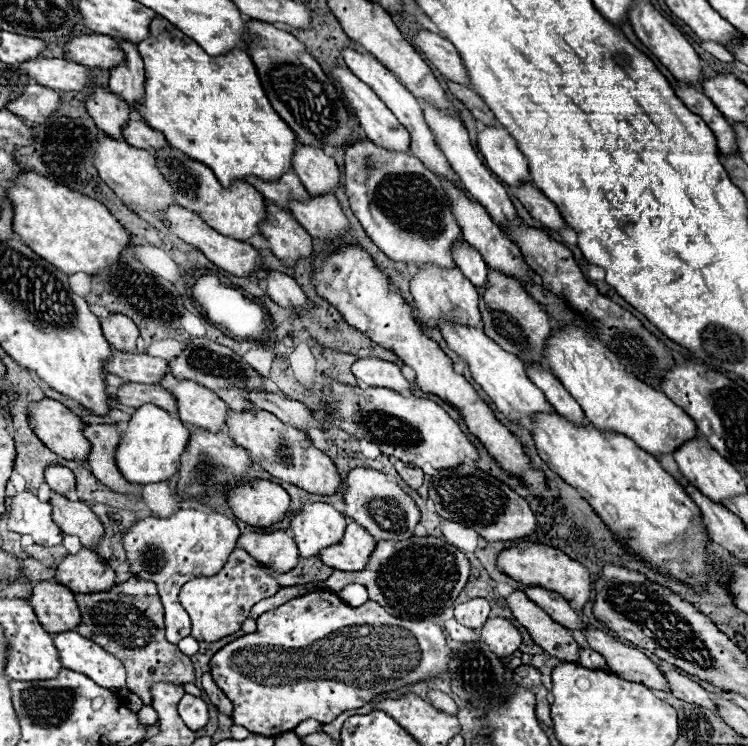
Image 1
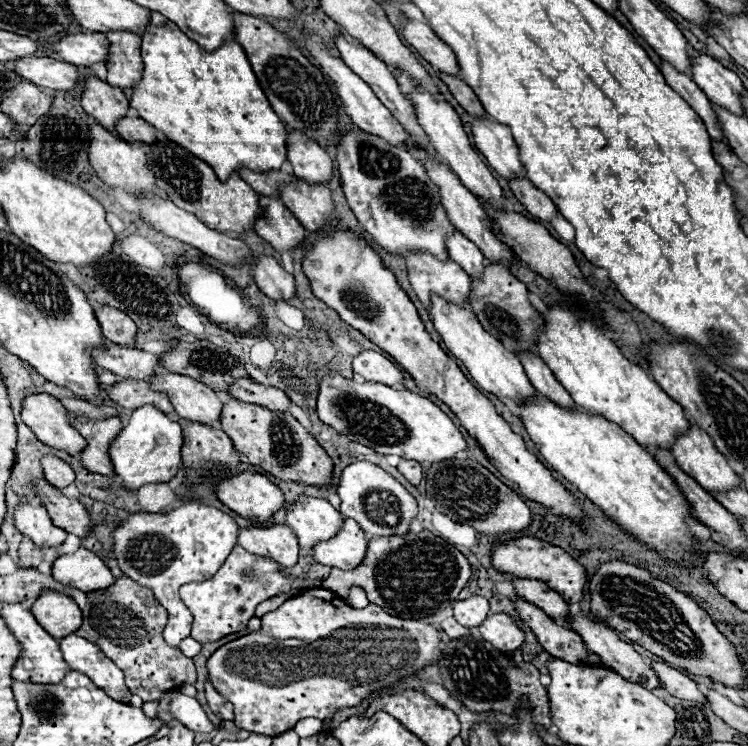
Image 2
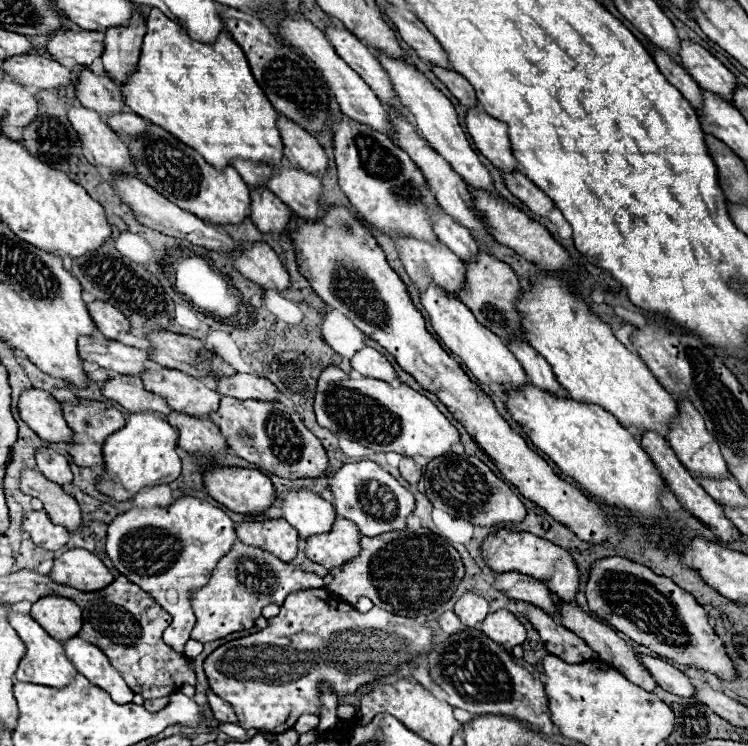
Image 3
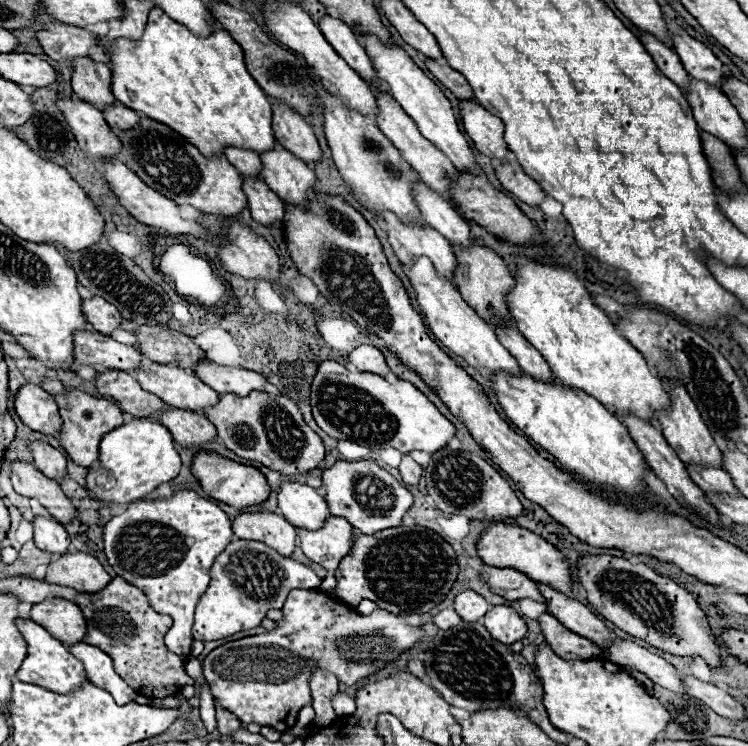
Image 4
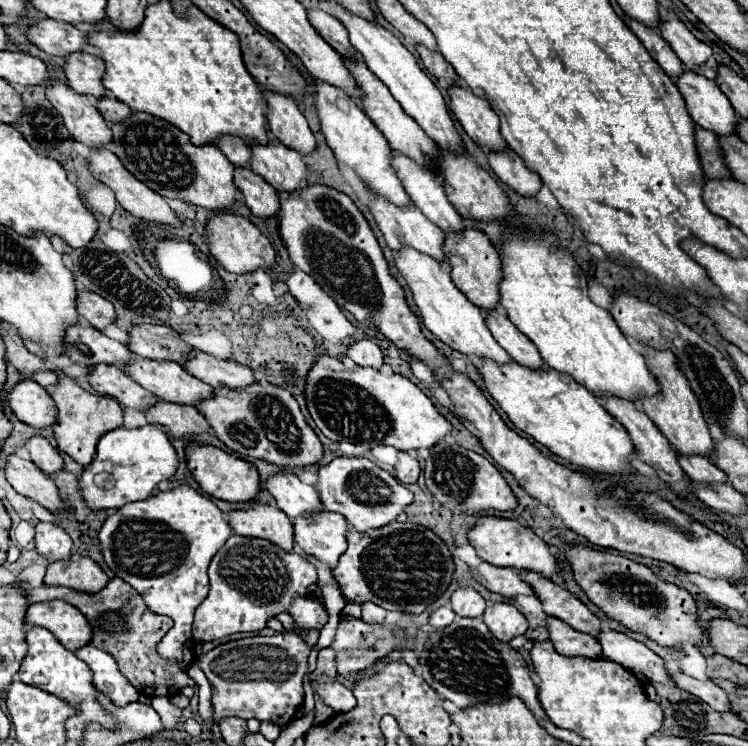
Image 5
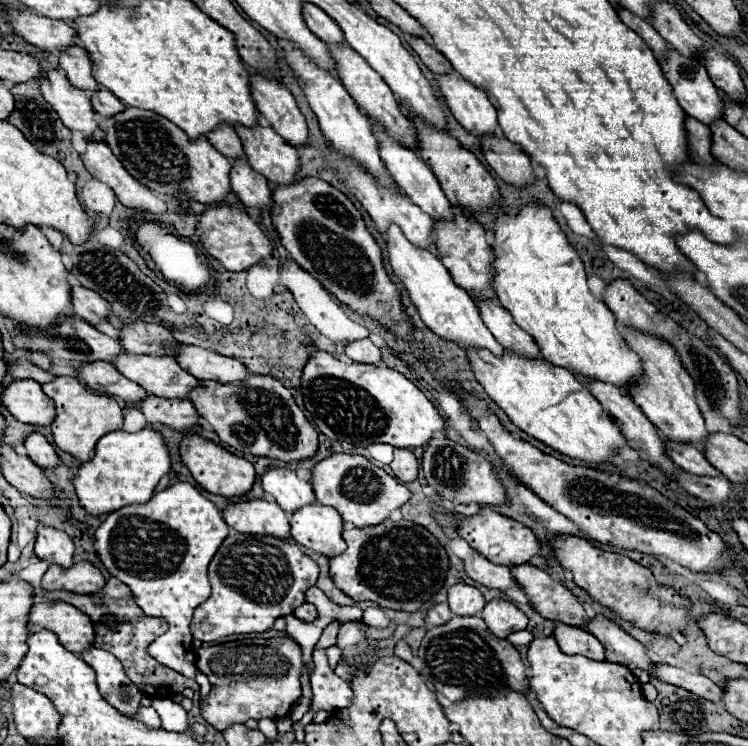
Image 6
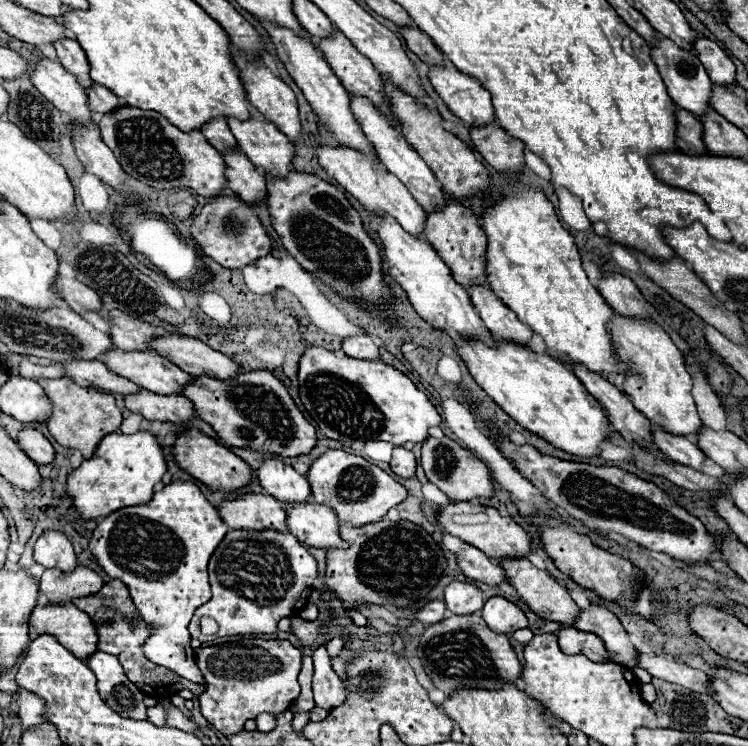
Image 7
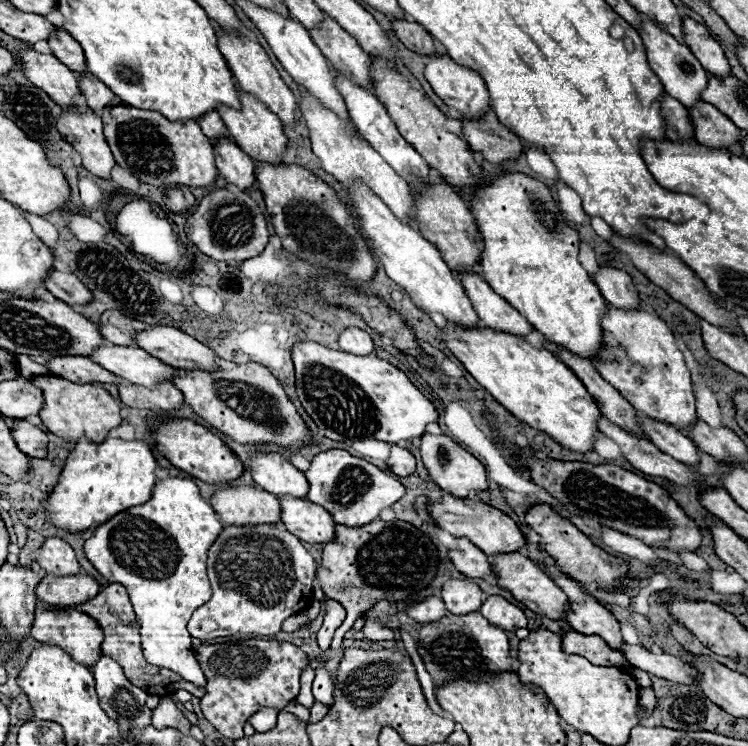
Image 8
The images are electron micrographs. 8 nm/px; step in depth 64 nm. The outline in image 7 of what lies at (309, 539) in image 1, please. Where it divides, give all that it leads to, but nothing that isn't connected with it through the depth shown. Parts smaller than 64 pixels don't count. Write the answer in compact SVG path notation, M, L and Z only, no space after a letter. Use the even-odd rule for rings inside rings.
M264 460L256 470L260 486L280 502L308 502L310 484L306 476L280 460Z

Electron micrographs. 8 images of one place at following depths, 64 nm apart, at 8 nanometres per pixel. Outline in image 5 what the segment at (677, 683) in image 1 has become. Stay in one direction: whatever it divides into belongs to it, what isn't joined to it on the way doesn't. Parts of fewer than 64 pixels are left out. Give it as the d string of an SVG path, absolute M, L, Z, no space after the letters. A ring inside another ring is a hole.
M570 544L564 550L564 558L574 572L576 584L600 610L608 614L608 618L618 620L632 632L646 634L660 646L682 648L682 644L700 644L704 630L696 620L696 602L686 590L656 578L644 564L598 552L584 544ZM602 630L602 634L598 636L598 642L604 648L606 660L622 664L632 672L642 672L650 680L670 684L668 670L662 658L656 656L652 650L648 650L644 644L636 642L634 638L616 630Z

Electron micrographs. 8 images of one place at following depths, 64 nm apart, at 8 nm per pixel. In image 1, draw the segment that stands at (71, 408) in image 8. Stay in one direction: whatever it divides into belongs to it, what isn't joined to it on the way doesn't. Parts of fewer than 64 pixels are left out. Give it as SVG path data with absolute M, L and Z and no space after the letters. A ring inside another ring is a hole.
M86 424L84 436L92 446L92 450L88 454L90 472L100 482L104 482L110 490L140 496L142 486L132 484L126 478L122 478L122 474L120 474L120 470L116 466L116 460L114 460L116 446L120 442L118 426L116 424Z

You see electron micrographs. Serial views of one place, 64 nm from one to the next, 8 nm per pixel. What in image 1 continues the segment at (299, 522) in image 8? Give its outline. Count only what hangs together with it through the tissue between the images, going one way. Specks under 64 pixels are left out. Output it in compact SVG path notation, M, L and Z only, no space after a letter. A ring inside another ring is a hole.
M348 522L340 544L332 544L332 548L324 548L324 552L320 552L318 558L330 568L344 572L358 572L364 570L374 546L376 540L364 528L360 528L360 524Z

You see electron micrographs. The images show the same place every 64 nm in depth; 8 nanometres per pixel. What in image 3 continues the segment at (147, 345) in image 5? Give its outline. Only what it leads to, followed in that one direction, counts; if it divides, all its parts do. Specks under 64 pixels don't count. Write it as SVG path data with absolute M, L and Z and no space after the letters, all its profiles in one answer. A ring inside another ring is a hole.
M150 332L148 336L150 360L166 368L178 368L196 378L208 376L232 376L236 370L218 360L196 338L174 332Z

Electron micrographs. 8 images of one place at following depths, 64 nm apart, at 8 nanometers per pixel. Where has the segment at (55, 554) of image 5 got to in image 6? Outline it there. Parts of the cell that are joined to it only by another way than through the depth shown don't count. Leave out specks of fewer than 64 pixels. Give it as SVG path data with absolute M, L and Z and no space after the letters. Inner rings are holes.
M56 528L38 530L34 552L48 564L60 564L62 568L70 568L74 564L74 544L66 532Z

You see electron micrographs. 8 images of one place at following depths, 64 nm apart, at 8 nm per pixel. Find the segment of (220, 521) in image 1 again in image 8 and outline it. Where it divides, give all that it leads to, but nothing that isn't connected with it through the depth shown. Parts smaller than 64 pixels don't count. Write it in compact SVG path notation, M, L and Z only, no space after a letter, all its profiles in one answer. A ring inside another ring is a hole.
M168 478L156 482L154 494L146 504L116 514L112 520L96 528L92 536L84 542L84 554L92 562L92 566L108 582L118 582L126 586L130 600L134 604L134 612L140 620L142 652L148 664L158 668L168 668L200 688L206 684L206 678L194 658L190 632L186 630L186 624L194 614L194 610L200 608L200 604L208 602L212 596L206 576L206 558L208 558L208 548L222 532L222 528L224 528L222 522L216 520L212 506L206 500L202 500L198 486L192 480Z

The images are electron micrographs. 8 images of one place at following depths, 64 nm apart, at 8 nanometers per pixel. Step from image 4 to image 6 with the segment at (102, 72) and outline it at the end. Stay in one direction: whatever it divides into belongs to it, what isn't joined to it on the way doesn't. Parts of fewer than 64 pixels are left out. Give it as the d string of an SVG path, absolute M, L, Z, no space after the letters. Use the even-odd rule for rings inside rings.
M70 46L66 50L60 50L60 68L66 72L68 80L76 88L84 90L98 90L98 82L92 76L92 62L88 58L88 52L80 46Z

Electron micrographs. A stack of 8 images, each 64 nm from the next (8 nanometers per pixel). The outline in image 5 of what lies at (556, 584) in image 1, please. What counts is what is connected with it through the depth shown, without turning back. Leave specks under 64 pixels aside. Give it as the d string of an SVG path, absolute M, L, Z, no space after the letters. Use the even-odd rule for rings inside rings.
M478 516L476 524L468 530L468 540L476 548L478 556L490 564L496 566L508 566L508 568L528 568L534 572L540 572L544 576L554 576L560 572L560 566L556 558L550 554L544 540L540 540L530 528L524 528L522 524L506 518L496 516Z

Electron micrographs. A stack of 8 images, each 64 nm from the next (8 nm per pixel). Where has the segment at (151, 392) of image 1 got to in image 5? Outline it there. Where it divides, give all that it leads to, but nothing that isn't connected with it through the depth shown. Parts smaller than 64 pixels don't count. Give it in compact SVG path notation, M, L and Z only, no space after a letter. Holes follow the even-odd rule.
M110 364L90 366L88 382L96 392L118 398L126 408L136 408L144 412L148 406L152 406L158 400L154 394L144 390L140 384L130 380L122 370L112 368Z

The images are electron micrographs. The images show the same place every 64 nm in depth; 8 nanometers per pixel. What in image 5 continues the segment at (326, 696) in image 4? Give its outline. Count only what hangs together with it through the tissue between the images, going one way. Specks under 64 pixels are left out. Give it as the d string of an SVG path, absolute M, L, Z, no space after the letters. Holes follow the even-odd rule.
M328 648L326 652L318 652L318 666L316 666L316 670L312 672L310 678L314 680L314 678L318 678L318 676L322 676L322 674L326 674L326 676L336 676L334 658L336 658L336 654L334 654L332 648ZM316 698L316 724L324 724L326 720L330 720L334 714L332 708L328 708L326 704L322 704L318 698Z

